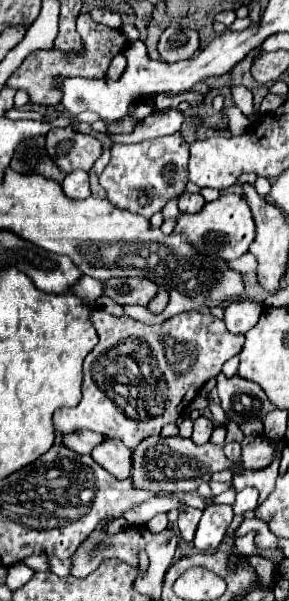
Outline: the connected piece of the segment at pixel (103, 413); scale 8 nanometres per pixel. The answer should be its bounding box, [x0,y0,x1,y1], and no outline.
[53,308,245,450]

